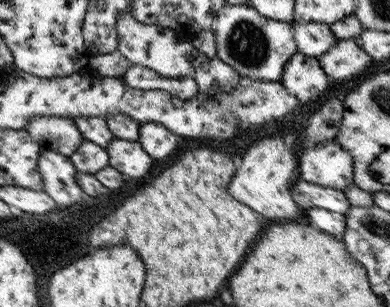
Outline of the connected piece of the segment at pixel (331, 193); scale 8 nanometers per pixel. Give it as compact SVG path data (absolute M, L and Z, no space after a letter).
M297 179L294 183L299 194L307 197L313 206L328 210L341 215L345 215L349 210L350 204L344 195L344 191L329 187L322 187L315 183L307 182L303 179Z

